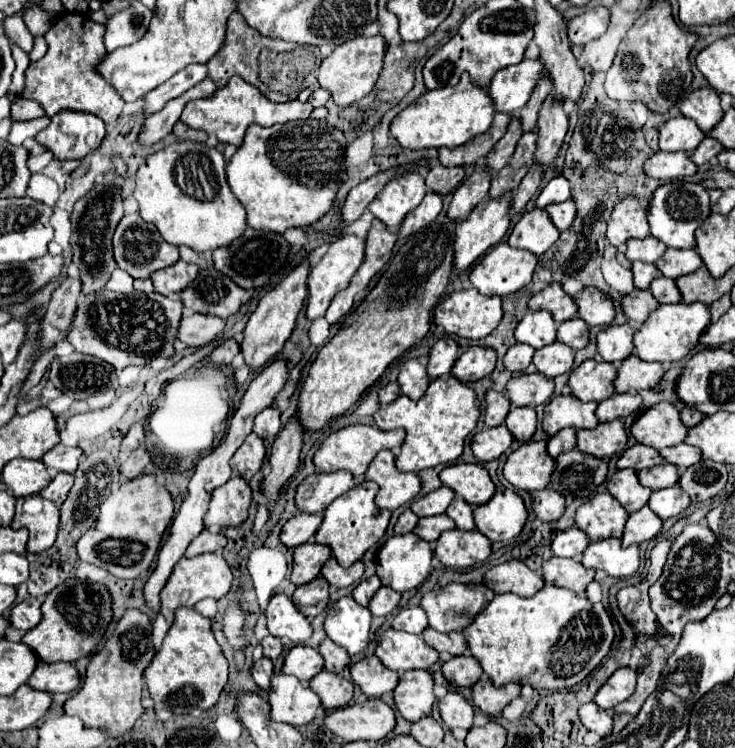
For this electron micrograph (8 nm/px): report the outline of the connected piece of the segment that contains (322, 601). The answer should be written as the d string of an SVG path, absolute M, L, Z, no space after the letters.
M317 577L315 581L297 587L293 593L293 605L305 615L305 617L317 617L325 611L329 603L329 585L323 581L323 577Z

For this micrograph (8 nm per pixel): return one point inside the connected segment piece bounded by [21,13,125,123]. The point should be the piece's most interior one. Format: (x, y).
(66, 78)

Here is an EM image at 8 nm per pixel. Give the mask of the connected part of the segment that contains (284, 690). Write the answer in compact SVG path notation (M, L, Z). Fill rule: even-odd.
M273 675L269 689L271 719L293 727L307 725L321 709L321 699L291 675Z

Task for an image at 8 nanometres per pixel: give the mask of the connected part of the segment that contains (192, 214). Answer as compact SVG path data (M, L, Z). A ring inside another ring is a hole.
M179 141L175 145L169 145L149 155L147 161L137 171L137 187L135 187L133 197L139 203L139 217L147 223L153 223L167 243L177 245L177 247L187 245L197 253L227 247L233 239L243 235L247 227L245 207L231 193L227 177L225 177L223 153L213 147L193 143L193 141Z

